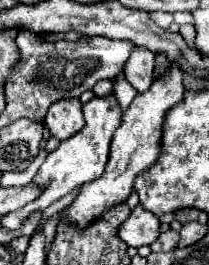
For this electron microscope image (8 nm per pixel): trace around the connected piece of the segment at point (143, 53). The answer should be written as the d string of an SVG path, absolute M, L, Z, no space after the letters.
M136 46L124 66L126 80L138 90L146 92L152 84L152 72L154 72L154 52Z

